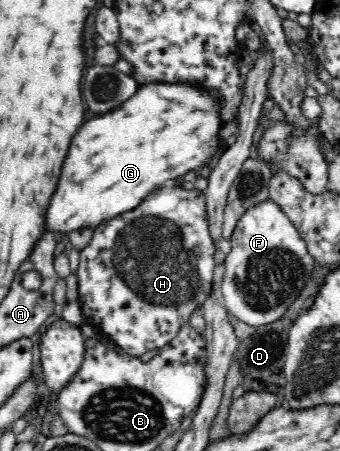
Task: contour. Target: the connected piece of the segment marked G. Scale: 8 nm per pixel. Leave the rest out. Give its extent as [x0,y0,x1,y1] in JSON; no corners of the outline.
[45,83,221,236]

